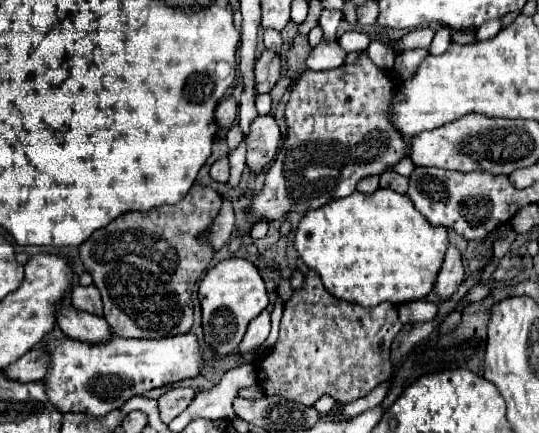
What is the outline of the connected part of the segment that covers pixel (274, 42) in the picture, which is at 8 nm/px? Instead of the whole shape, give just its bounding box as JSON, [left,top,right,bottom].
[264,30,282,54]

